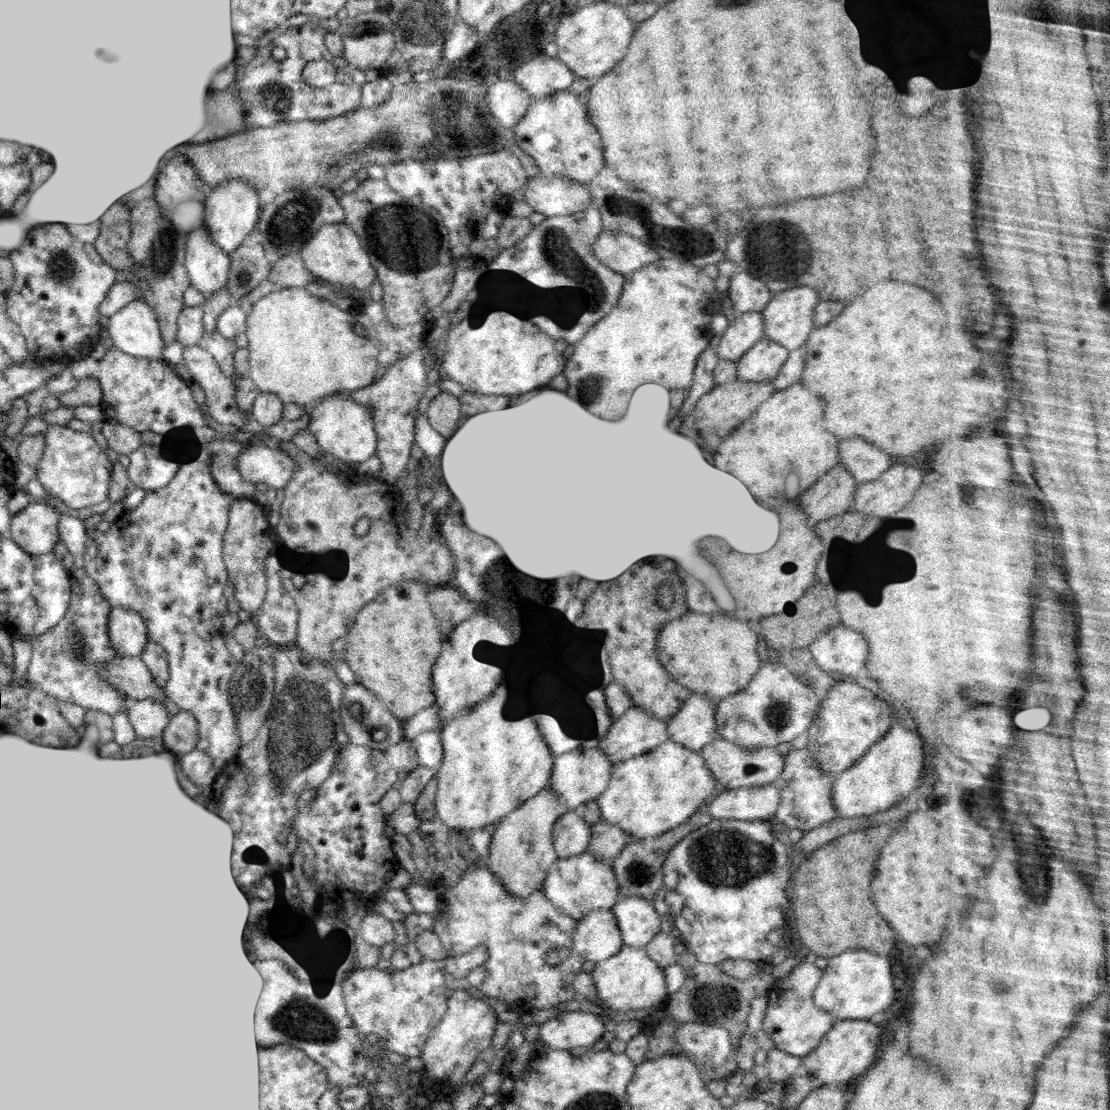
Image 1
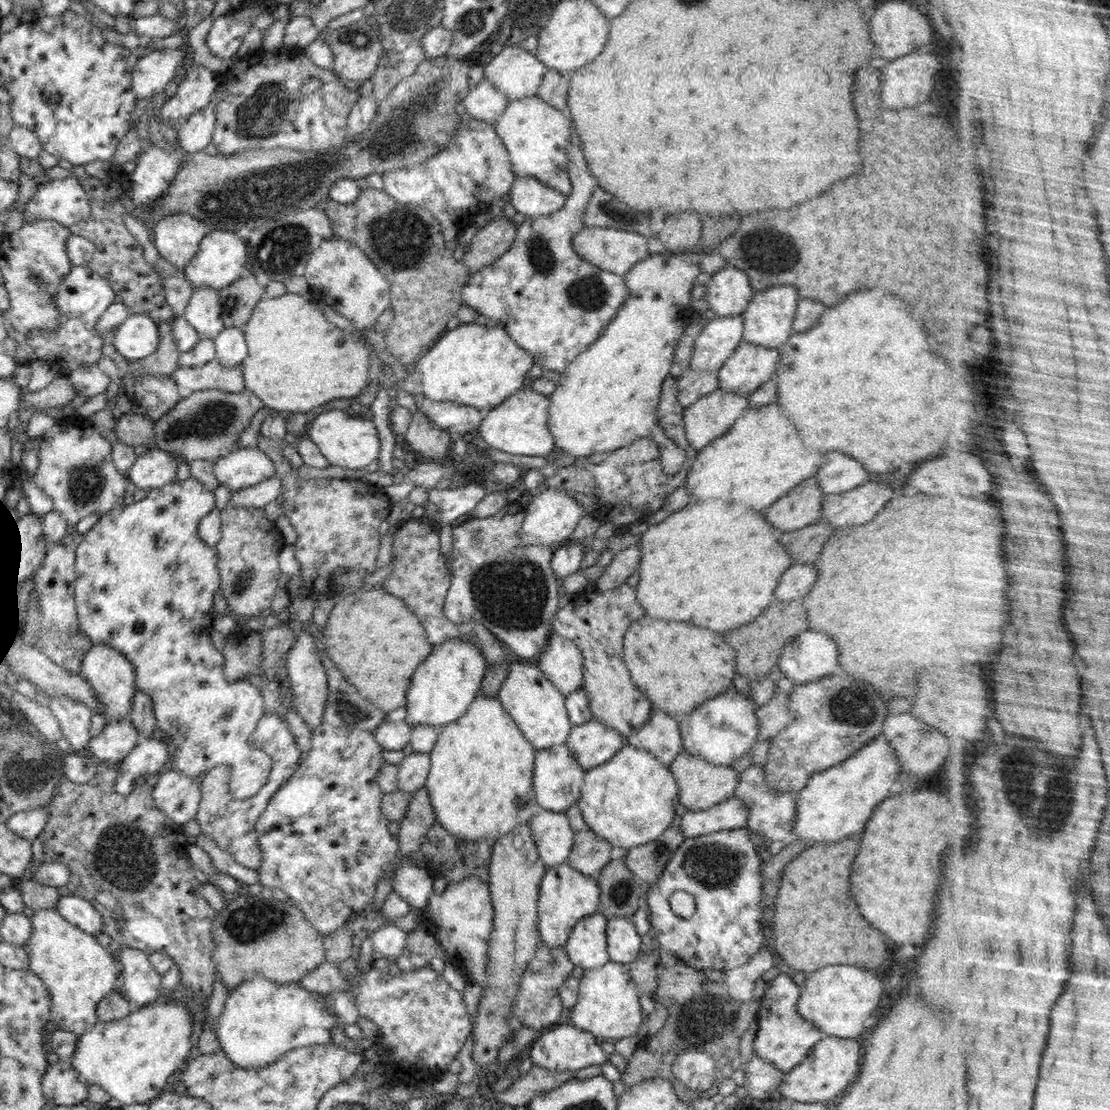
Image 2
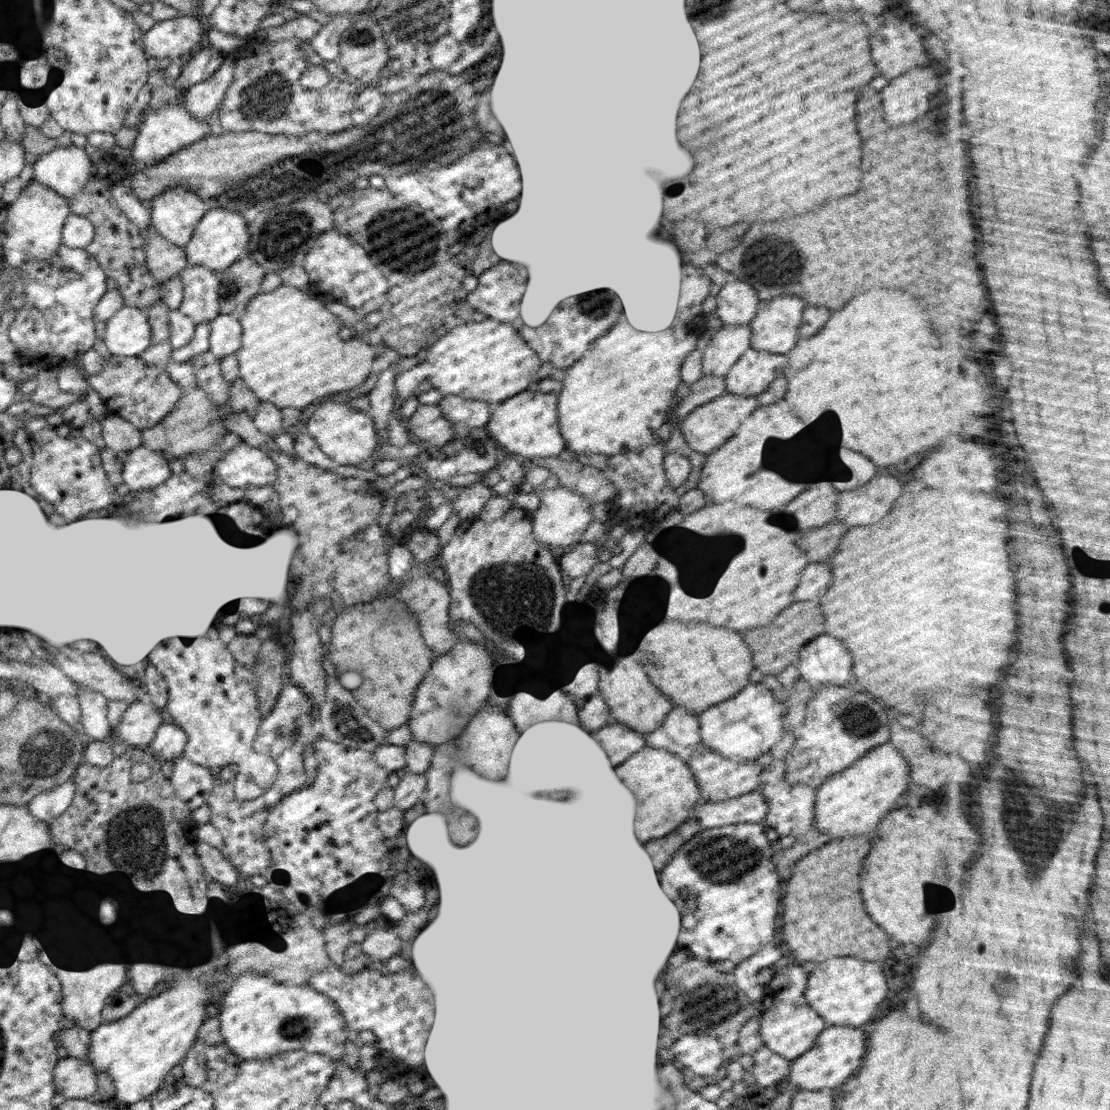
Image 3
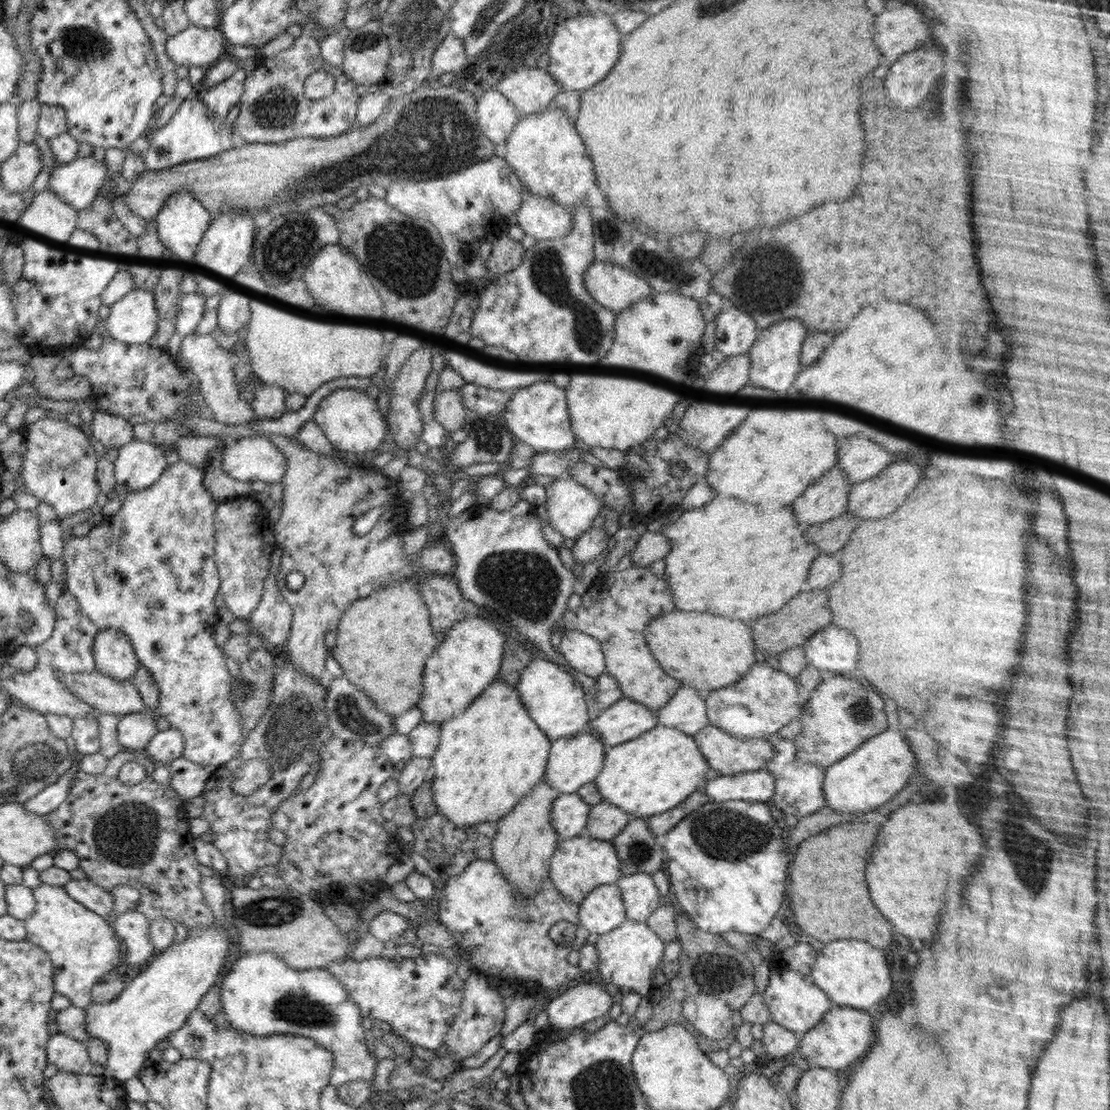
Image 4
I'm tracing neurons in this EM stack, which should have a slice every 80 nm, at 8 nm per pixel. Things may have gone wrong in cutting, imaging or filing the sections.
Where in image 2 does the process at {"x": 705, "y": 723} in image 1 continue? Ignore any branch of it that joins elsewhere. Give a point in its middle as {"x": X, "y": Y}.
{"x": 661, "y": 737}

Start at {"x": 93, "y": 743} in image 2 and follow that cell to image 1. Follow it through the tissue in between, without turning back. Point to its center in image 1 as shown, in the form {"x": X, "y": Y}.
{"x": 150, "y": 720}

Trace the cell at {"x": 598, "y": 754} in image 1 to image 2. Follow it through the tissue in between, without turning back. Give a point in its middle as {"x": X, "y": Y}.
{"x": 556, "y": 779}

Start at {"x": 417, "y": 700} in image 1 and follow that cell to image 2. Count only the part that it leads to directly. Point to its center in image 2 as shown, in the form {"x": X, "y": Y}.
{"x": 379, "y": 644}

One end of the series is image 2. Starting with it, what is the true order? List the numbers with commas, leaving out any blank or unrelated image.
2, 3, 4, 1

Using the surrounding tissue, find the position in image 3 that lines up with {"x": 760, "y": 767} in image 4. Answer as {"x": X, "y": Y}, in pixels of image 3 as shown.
{"x": 759, "y": 785}

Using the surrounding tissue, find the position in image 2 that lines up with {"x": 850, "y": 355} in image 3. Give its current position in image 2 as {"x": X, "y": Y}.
{"x": 852, "y": 352}

